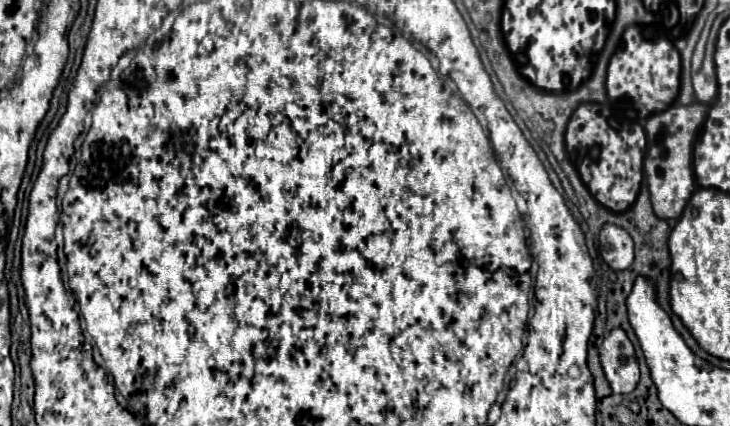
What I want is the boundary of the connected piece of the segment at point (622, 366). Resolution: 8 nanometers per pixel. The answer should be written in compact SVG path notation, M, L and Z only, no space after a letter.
M612 329L602 341L598 353L604 375L614 393L634 391L640 379L640 371L628 335L622 329Z

